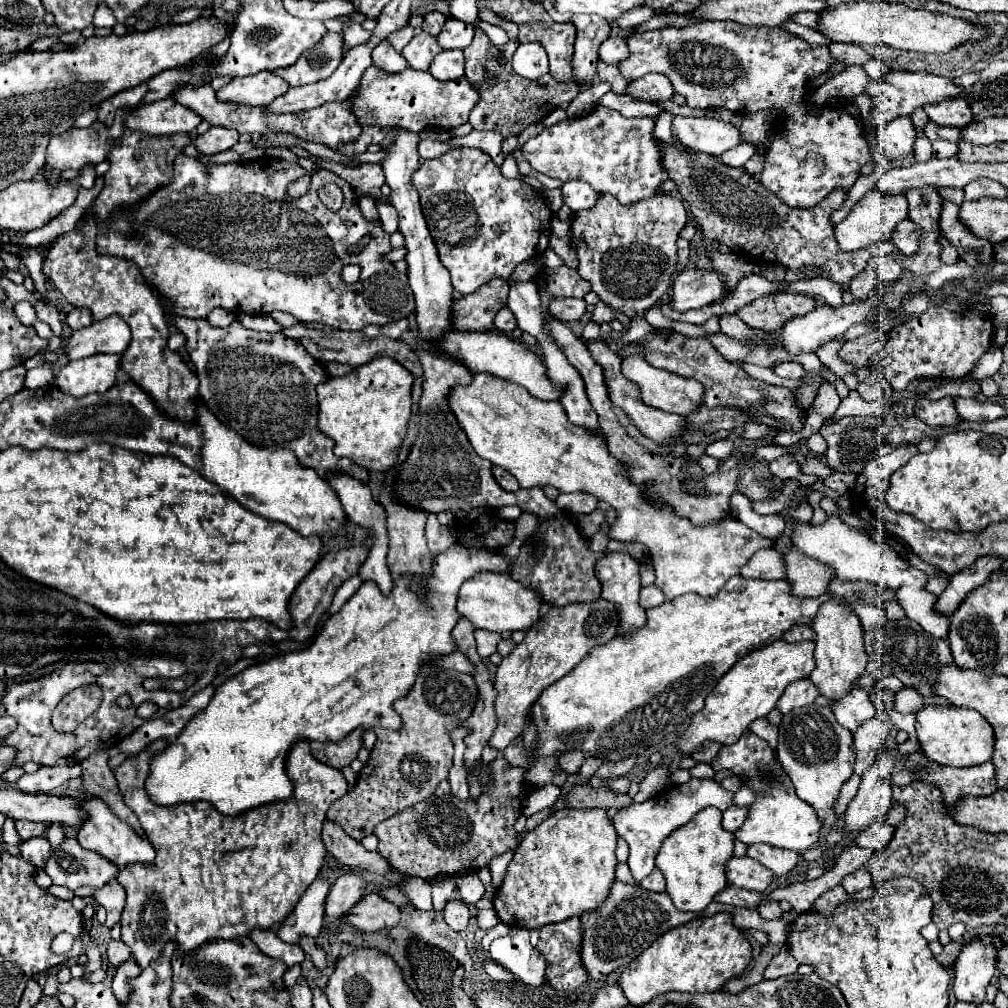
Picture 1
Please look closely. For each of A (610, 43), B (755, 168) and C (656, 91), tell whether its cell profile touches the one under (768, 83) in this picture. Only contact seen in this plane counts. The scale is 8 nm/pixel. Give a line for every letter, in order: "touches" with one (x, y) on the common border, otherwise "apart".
A: touches (627, 52)
B: touches (761, 170)
C: touches (660, 74)

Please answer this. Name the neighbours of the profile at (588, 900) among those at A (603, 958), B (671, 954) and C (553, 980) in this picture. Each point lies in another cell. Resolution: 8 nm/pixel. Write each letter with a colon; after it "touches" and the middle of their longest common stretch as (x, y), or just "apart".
A: touches (602, 903)
B: apart
C: touches (560, 921)

